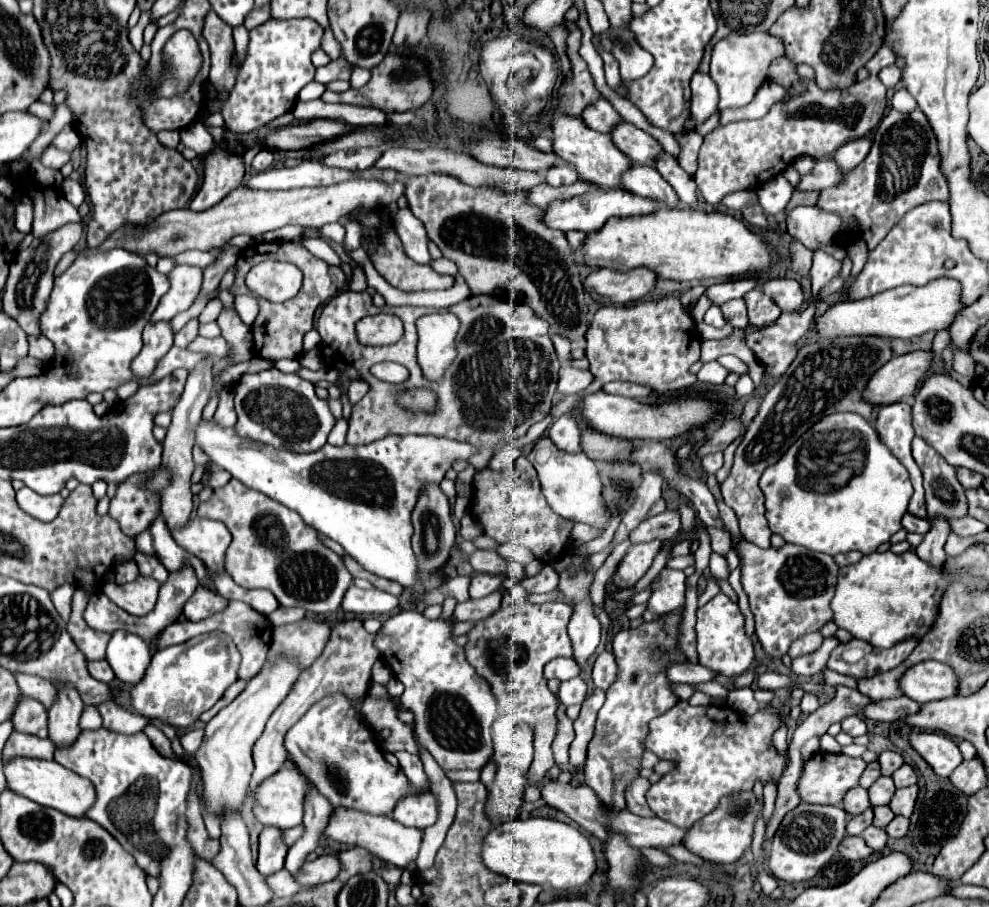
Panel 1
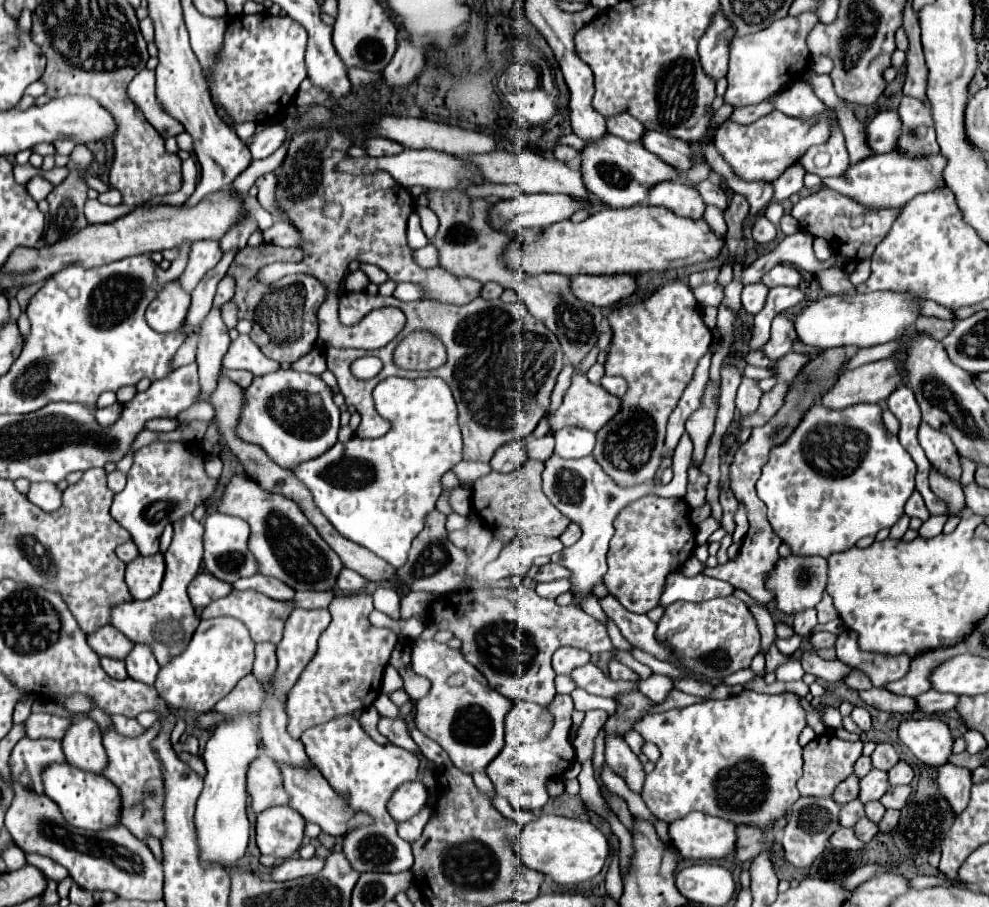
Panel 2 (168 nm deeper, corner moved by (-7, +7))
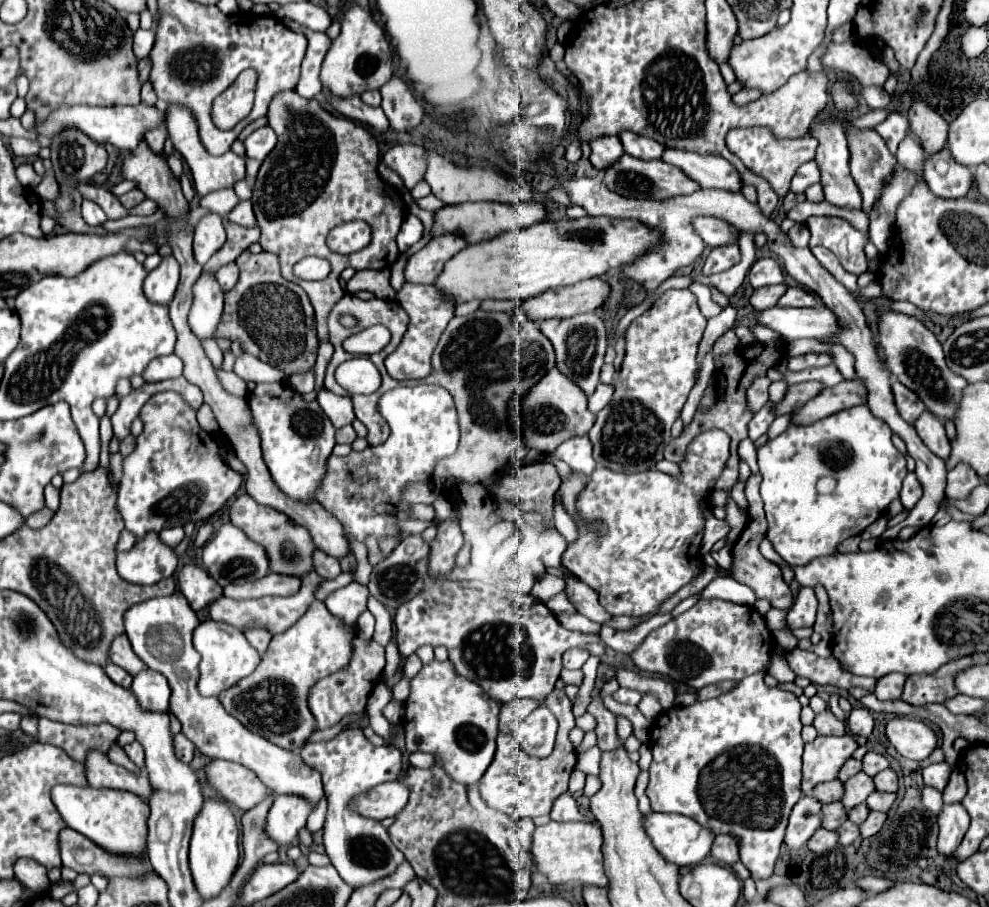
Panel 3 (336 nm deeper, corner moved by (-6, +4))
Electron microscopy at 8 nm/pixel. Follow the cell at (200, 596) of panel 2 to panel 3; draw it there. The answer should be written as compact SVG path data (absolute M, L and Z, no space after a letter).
M186 564L178 574L178 588L194 610L202 610L222 596L222 586L214 582L202 568Z

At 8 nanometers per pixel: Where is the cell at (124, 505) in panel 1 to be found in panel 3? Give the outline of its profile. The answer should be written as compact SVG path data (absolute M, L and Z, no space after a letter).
M156 394L142 408L140 418L144 420L144 432L138 436L134 452L124 458L124 476L118 486L120 498L116 502L126 530L130 530L136 540L142 540L148 532L160 532L168 526L184 526L190 520L206 520L236 494L242 484L242 476L220 460L214 436L198 426L196 410L190 408L178 394Z

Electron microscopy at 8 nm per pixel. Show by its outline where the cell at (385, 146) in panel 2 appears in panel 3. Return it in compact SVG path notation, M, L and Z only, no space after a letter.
M396 144L386 152L386 166L390 166L392 170L396 170L406 188L412 190L422 178L424 178L424 170L426 170L426 150L418 144Z

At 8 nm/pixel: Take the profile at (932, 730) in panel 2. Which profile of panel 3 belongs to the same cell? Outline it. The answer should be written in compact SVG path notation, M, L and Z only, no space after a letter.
M906 716L890 720L886 724L886 736L898 754L916 762L928 758L938 746L938 736L928 724Z

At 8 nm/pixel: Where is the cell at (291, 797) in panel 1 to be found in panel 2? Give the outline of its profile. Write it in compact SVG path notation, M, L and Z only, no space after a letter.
M259 755L251 761L247 769L247 795L251 797L251 807L255 813L289 803L287 793L283 791L279 767L271 757Z

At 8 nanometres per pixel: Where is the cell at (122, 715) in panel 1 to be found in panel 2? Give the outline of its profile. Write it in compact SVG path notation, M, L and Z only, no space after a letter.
M113 715L113 723L115 723L115 731L119 735L125 735L125 737L139 737L145 731L137 723L137 719L127 719L127 717L121 717L121 715Z

